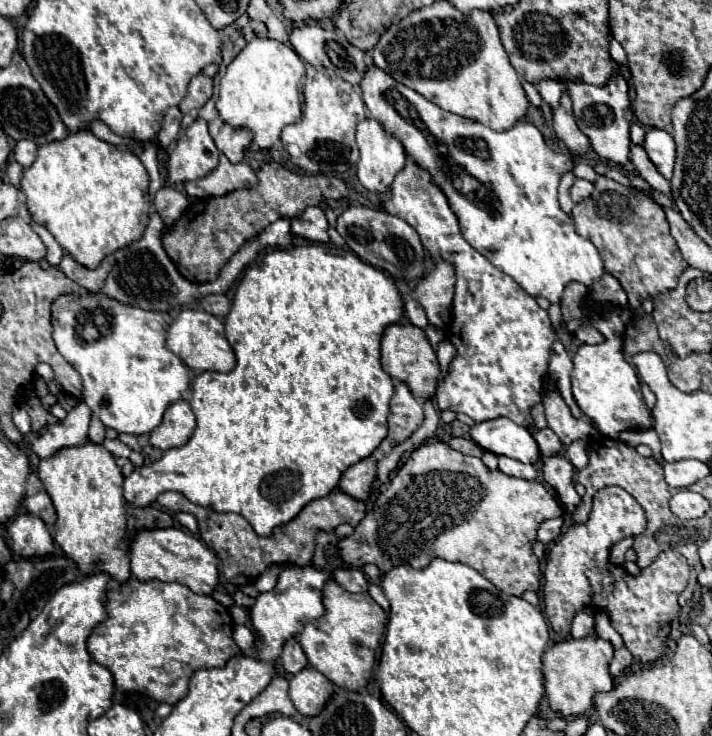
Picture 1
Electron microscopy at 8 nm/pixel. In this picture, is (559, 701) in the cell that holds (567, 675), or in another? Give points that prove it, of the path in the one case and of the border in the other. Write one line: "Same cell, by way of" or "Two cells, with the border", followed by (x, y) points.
Same cell, by way of (563, 688)

